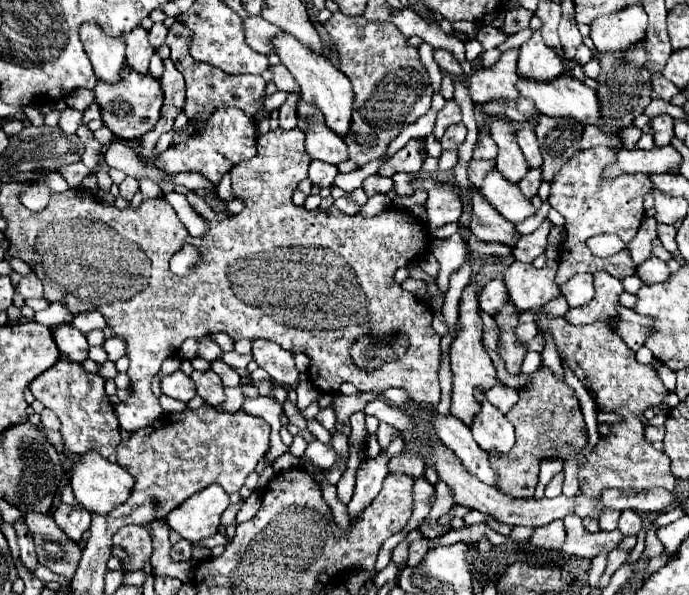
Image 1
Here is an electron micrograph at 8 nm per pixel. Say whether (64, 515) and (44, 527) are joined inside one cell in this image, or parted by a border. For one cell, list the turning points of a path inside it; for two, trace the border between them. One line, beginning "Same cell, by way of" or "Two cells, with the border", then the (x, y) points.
Two cells, with the border (50, 512), (54, 517), (55, 523), (64, 531), (64, 534), (70, 540), (79, 542)

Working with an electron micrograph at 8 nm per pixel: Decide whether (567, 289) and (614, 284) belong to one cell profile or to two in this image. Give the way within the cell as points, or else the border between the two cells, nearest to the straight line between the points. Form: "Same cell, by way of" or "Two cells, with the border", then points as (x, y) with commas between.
Two cells, with the border (569, 309), (579, 308), (584, 304), (588, 304), (588, 302), (592, 300), (595, 294), (595, 288), (593, 285), (593, 275)

